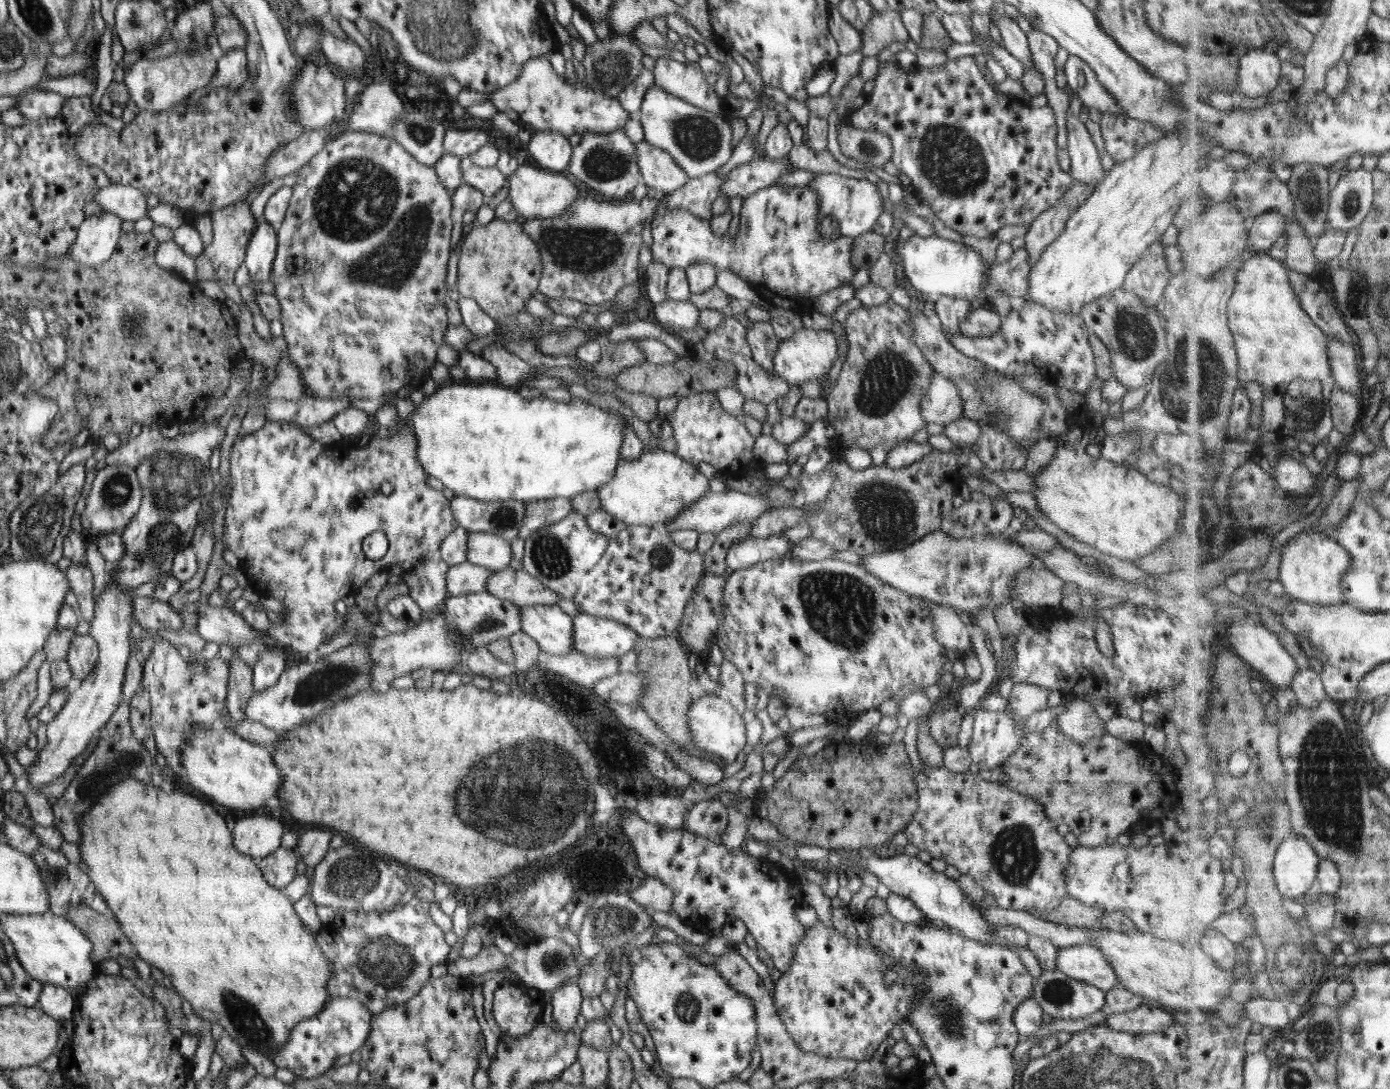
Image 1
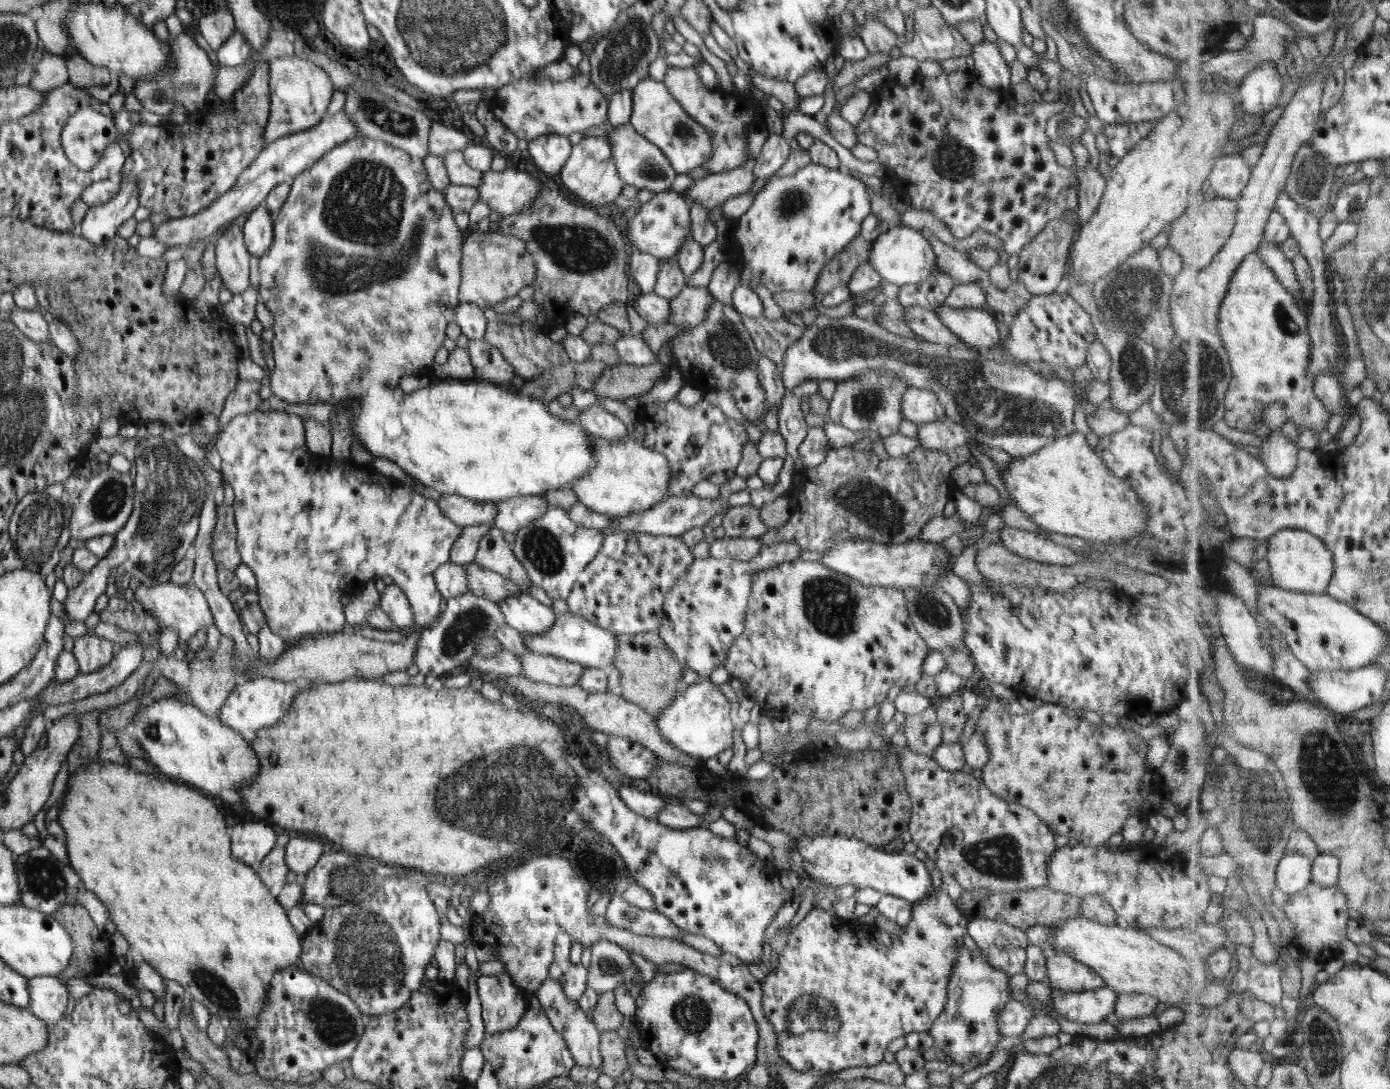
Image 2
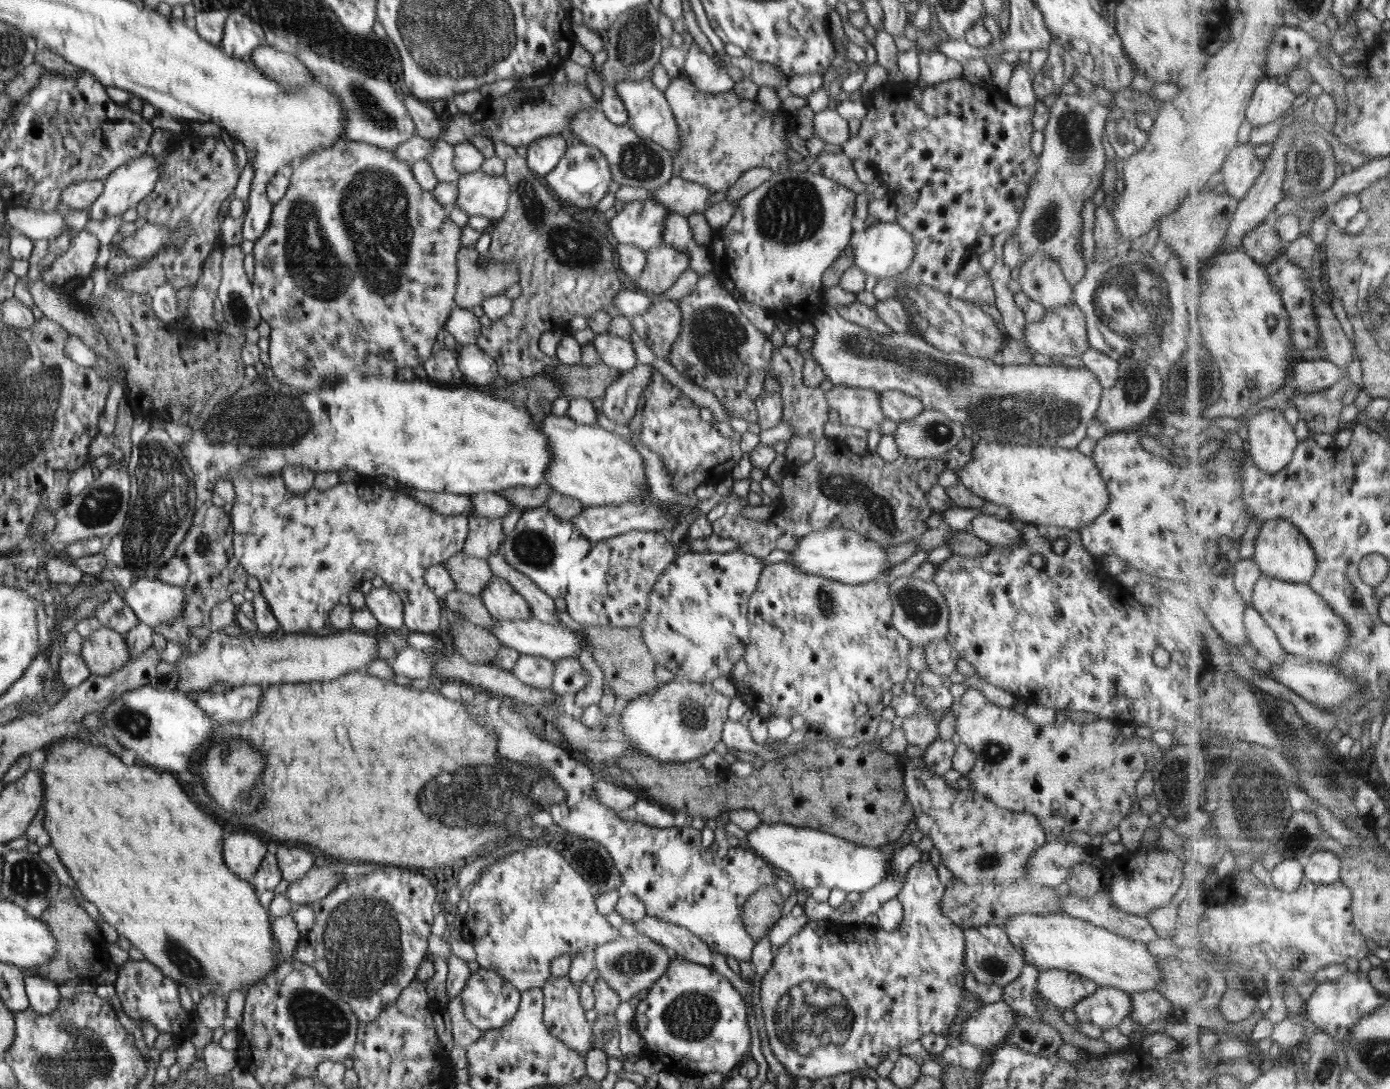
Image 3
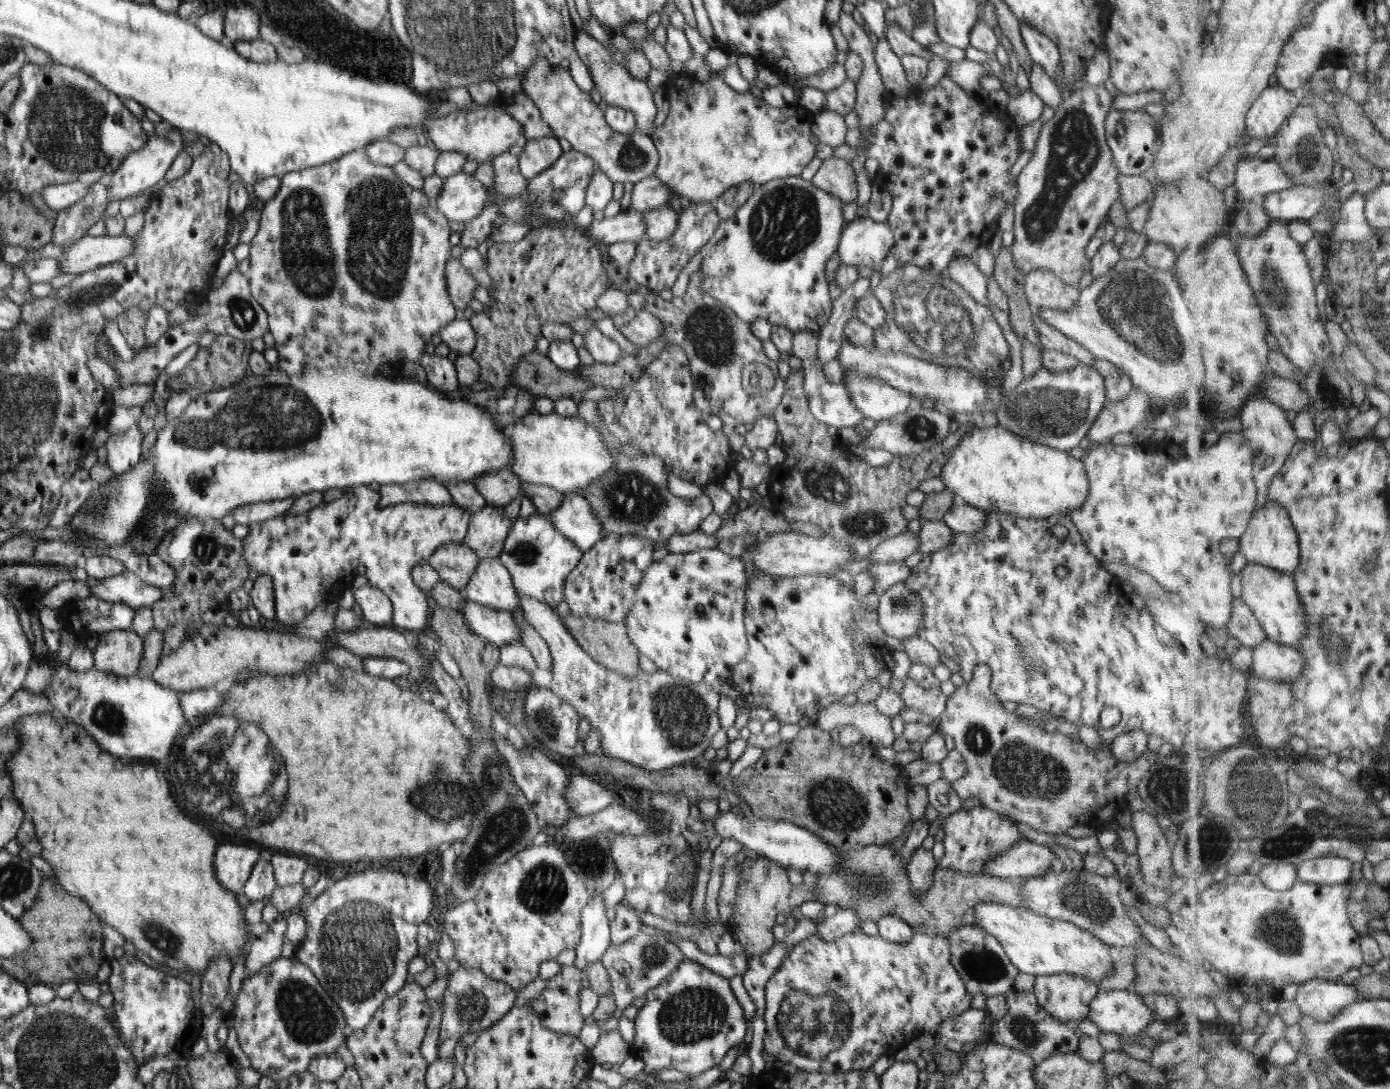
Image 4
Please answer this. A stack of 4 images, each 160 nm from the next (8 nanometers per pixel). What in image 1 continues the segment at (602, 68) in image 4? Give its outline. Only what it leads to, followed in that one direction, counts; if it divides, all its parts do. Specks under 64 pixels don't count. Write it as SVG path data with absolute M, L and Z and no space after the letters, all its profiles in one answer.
M656 84L648 88L644 95L640 122L645 134L644 141L670 154L689 179L715 173L733 153L730 146L732 128L727 117L691 105Z

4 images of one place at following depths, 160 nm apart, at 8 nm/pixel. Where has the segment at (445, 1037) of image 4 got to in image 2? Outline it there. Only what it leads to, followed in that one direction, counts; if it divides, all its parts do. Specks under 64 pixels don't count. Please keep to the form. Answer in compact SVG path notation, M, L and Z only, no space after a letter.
M505 973L482 975L477 979L486 1036L518 1026L529 1005L531 993L517 987Z

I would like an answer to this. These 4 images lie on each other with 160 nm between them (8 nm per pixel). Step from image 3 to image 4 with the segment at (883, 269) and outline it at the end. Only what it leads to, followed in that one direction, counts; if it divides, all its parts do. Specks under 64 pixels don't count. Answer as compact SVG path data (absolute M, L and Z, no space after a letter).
M868 218L846 223L836 256L841 263L873 267L883 262L895 245L889 224Z

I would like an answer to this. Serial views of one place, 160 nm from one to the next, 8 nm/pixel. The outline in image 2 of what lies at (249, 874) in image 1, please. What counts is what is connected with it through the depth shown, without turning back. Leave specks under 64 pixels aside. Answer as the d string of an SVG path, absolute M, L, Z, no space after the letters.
M92 762L86 770L78 770L70 778L68 792L64 794L64 806L60 812L60 824L66 832L66 842L68 842L66 845L71 867L78 873L87 890L97 895L100 902L104 904L109 912L110 920L116 925L117 931L121 932L129 942L137 958L161 971L166 980L179 982L185 992L192 994L196 1002L203 1004L210 1014L222 1018L227 1025L229 1020L238 1020L241 1030L248 1034L258 1026L259 1014L267 1006L273 977L282 969L299 966L298 962L304 952L301 941L303 934L299 934L294 928L288 912L277 902L276 891L270 890L261 881L260 875L253 867L240 862L233 857L233 854L230 854L230 834L228 834L224 816L208 798L202 798L198 792L201 791L195 788L190 790L186 786L178 786L172 782L154 780L146 774L138 774L138 772L118 766L118 764Z

